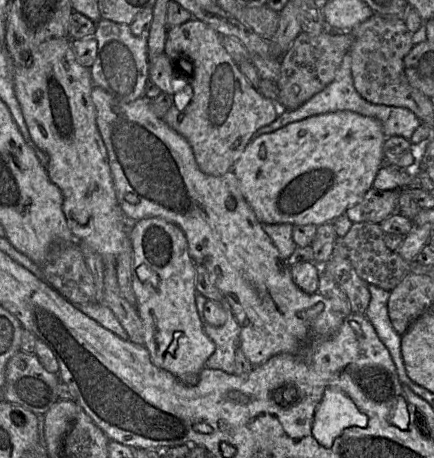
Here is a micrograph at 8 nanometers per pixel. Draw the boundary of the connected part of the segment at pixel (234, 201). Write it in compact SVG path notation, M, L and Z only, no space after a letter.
M94 86L91 99L123 214L129 222L159 217L176 224L184 232L191 259L195 265L206 268L211 282L229 303L241 329L240 348L253 366L261 365L277 354L301 354L308 338L330 337L339 330L346 316L334 309L330 299L319 293L307 294L294 283L291 267L282 259L245 200L233 171L221 176L202 172L188 141L154 114L151 100L145 96L125 103Z

